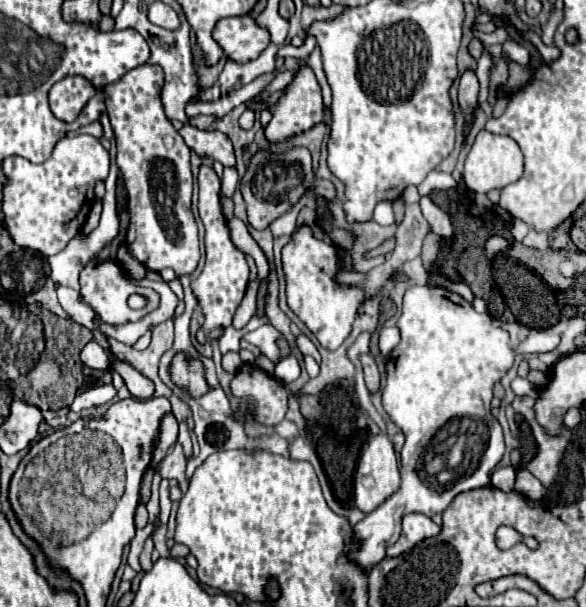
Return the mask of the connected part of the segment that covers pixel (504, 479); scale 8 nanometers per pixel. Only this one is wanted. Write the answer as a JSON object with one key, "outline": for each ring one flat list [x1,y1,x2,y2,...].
{"outline":[[503,467,491,475,491,485,501,489,501,491,513,491,515,485,515,469,513,467]]}

